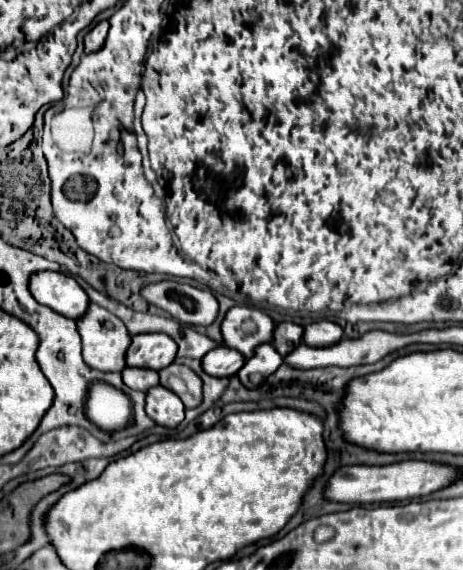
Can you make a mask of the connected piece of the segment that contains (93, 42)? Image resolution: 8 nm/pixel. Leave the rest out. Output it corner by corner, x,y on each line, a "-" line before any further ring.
109,21
97,23
97,25
85,35
85,53
93,53
93,51
97,51
99,47
103,47
103,43
105,43
105,39
107,39
107,33
109,33

